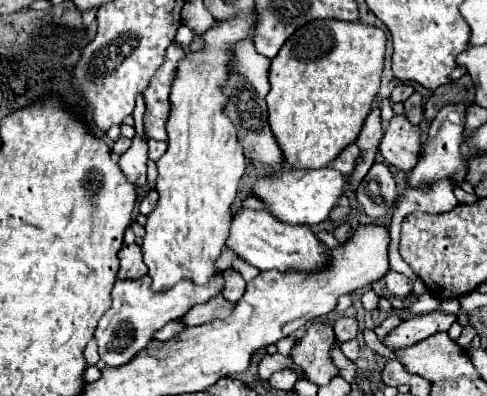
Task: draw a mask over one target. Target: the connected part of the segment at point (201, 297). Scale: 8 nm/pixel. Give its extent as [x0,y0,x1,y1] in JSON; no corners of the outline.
[94,273,225,367]

